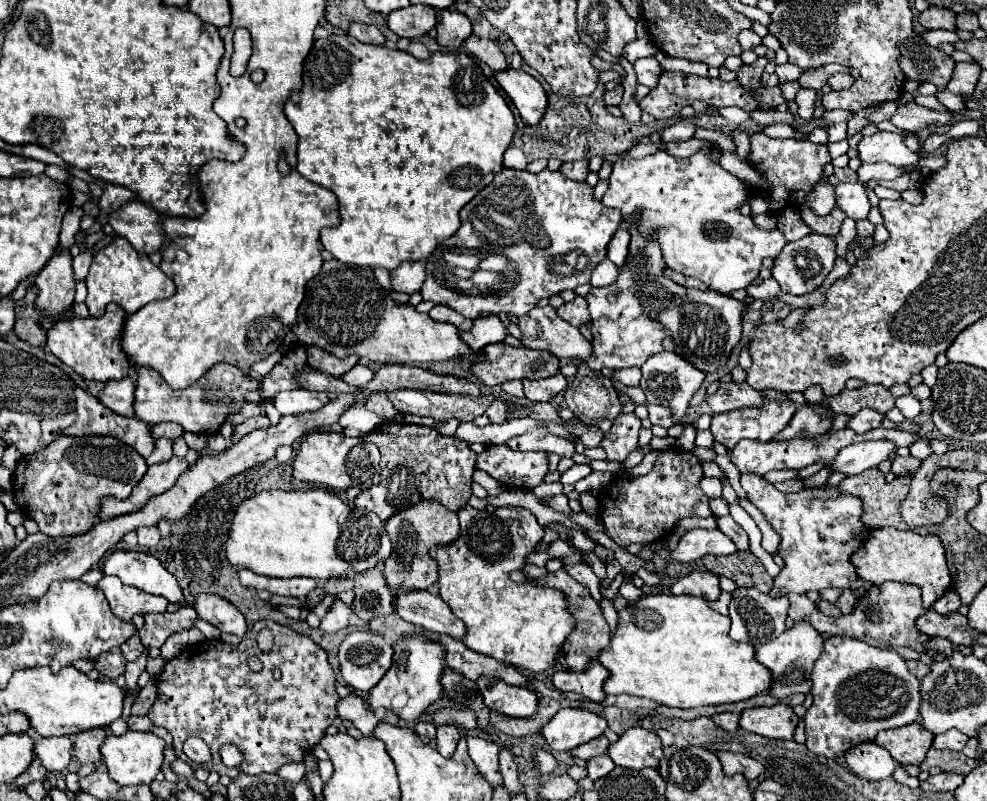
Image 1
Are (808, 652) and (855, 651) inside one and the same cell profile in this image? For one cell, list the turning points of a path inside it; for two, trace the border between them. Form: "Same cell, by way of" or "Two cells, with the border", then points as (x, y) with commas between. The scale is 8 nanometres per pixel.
Two cells, with the border (810, 693), (812, 687), (811, 673), (814, 664), (816, 663), (816, 660), (820, 657), (820, 654), (822, 654), (823, 652), (823, 643), (825, 638)

